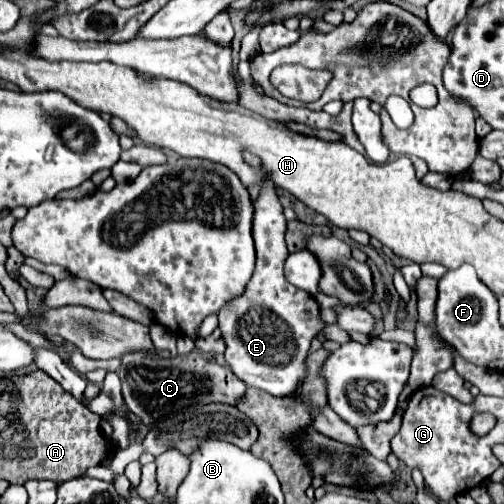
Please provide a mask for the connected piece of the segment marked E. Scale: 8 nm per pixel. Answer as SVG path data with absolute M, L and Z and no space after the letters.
M265 181L261 185L261 197L255 201L253 217L253 239L257 249L255 273L243 297L237 297L219 311L219 329L227 345L225 361L229 369L247 387L267 391L275 397L291 397L303 385L311 341L325 327L315 297L287 283L283 275L283 265L289 257L285 227L287 221L279 197L271 181Z

